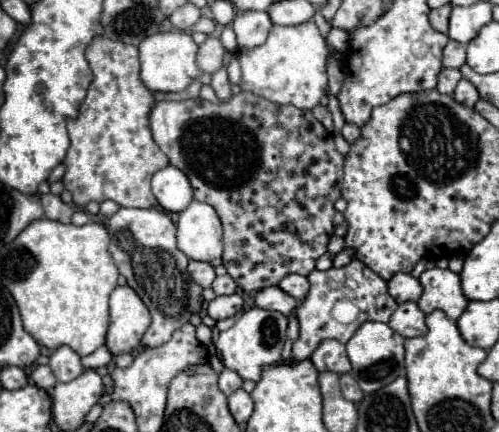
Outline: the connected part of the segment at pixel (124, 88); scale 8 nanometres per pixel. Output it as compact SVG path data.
M105 36L93 38L87 52L87 62L93 70L93 82L87 90L83 104L79 106L77 118L67 118L67 132L71 146L65 156L65 176L63 186L73 194L73 202L77 206L85 206L87 202L103 202L115 200L119 206L135 206L135 208L151 208L157 206L157 200L151 192L151 176L169 164L169 158L159 150L151 136L149 114L155 104L149 88L139 78L139 52L135 46L127 46L117 40L109 40Z

